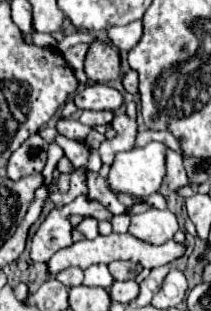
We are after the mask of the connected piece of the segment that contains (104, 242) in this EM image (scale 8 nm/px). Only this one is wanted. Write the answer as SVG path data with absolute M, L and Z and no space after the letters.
M98 234L96 238L92 238L92 240L88 240L88 238L84 238L84 240L80 240L80 242L74 242L72 246L68 246L68 248L62 248L62 250L58 250L52 258L50 258L50 262L46 264L48 266L48 274L50 276L54 276L54 274L58 274L60 270L64 270L64 268L70 268L70 266L78 266L78 268L88 268L88 266L92 266L92 264L110 264L110 262L114 262L114 260L132 260L132 262L138 262L138 264L142 264L144 268L156 268L156 266L164 266L164 264L170 264L170 262L174 262L176 258L180 258L184 254L184 246L182 244L178 244L178 242L174 242L174 240L170 240L170 242L166 242L166 244L160 244L160 246L154 246L154 244L148 244L148 242L142 242L142 240L138 240L138 238L134 238L132 234L108 234L108 236L102 236L102 234Z

